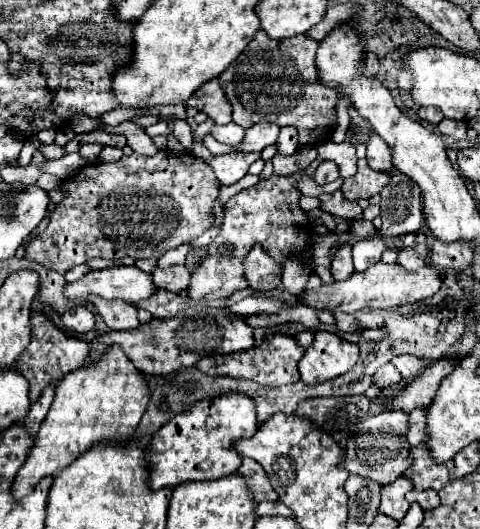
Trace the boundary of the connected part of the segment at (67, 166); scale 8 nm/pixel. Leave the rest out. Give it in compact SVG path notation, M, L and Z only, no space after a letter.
M72 152L72 154L66 154L62 156L60 160L48 160L42 170L44 172L50 172L50 174L56 174L60 178L70 178L72 172L76 172L78 168L82 168L86 164L86 160L80 156L80 152Z

